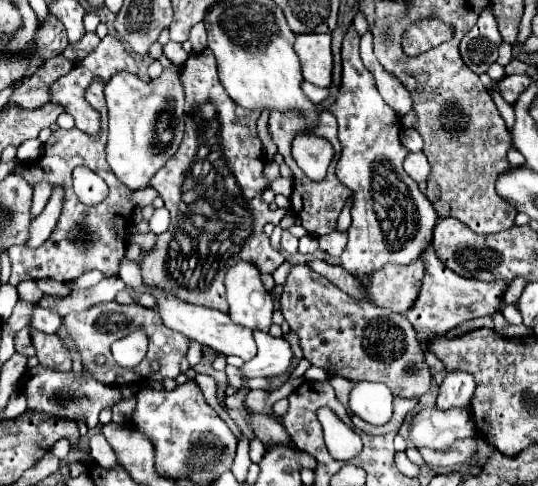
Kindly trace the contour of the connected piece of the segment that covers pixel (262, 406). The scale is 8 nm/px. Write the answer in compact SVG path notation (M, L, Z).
M301 376L290 383L285 383L281 388L270 392L261 389L250 390L244 401L244 406L254 413L261 413L273 417L273 419L277 419L277 421L281 423L281 417L273 413L272 407L274 402L287 397L295 391L303 381L305 381L305 379Z

